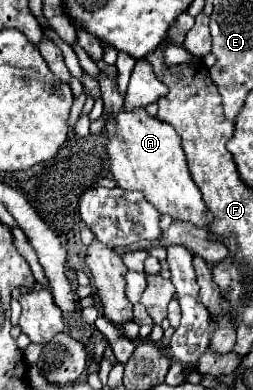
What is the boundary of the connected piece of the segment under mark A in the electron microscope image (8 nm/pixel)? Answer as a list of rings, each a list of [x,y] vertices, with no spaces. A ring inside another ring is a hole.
[[[100,71],[98,83],[102,89],[102,103],[104,103],[104,133],[108,135],[106,155],[110,163],[110,171],[122,189],[142,191],[146,199],[160,211],[170,213],[176,221],[188,221],[198,227],[208,227],[212,215],[206,213],[202,195],[194,185],[186,157],[182,151],[182,141],[174,127],[162,123],[158,117],[148,115],[144,107],[126,111],[124,109],[124,95],[118,91],[118,75],[108,75]]]

